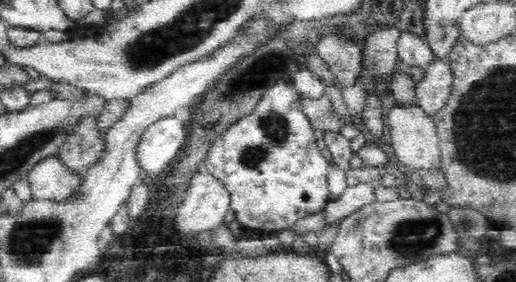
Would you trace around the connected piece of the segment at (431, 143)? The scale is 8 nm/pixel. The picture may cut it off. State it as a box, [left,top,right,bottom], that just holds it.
[388,103,440,173]

